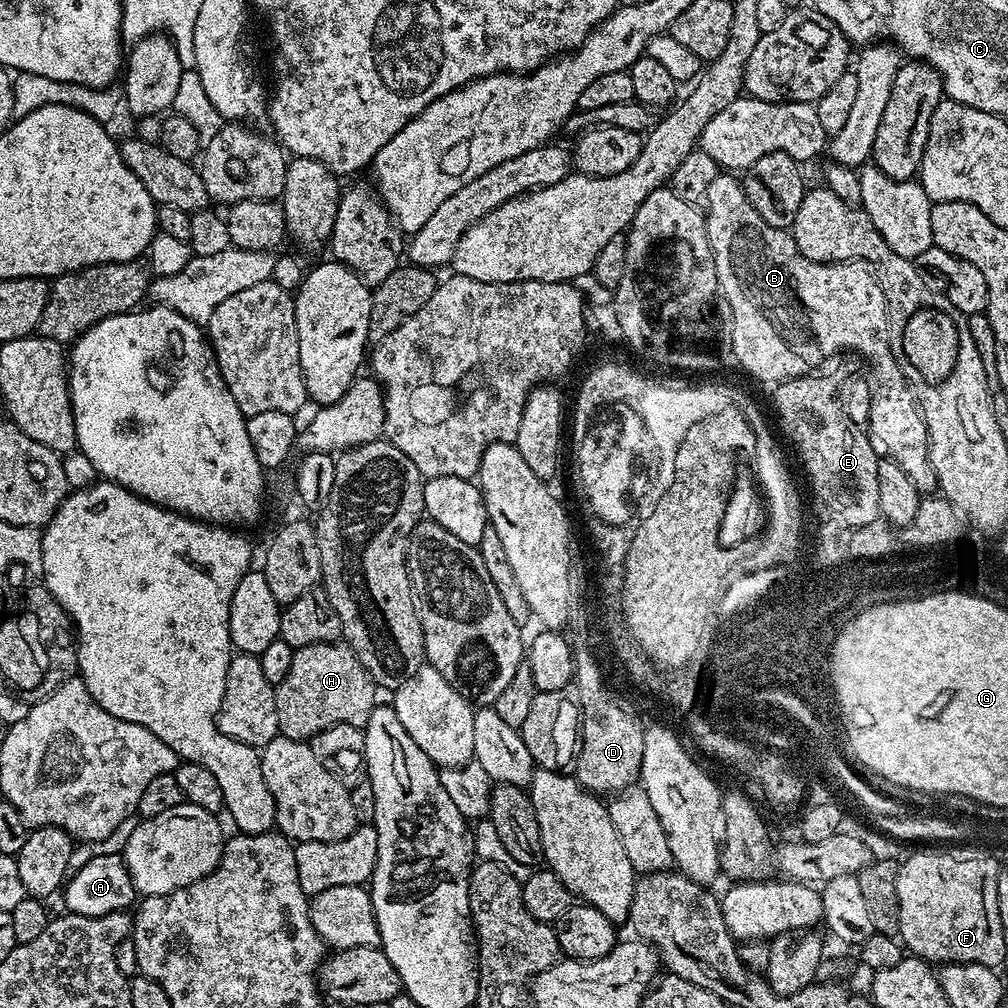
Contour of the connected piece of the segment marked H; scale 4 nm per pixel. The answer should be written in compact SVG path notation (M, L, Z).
M346 642L311 644L295 649L290 662L290 674L286 674L286 678L280 684L275 685L275 689L278 726L280 727L279 735L291 740L308 742L312 736L340 723L349 723L350 726L363 729L371 716L371 712L378 705L376 681L361 666L354 650Z

